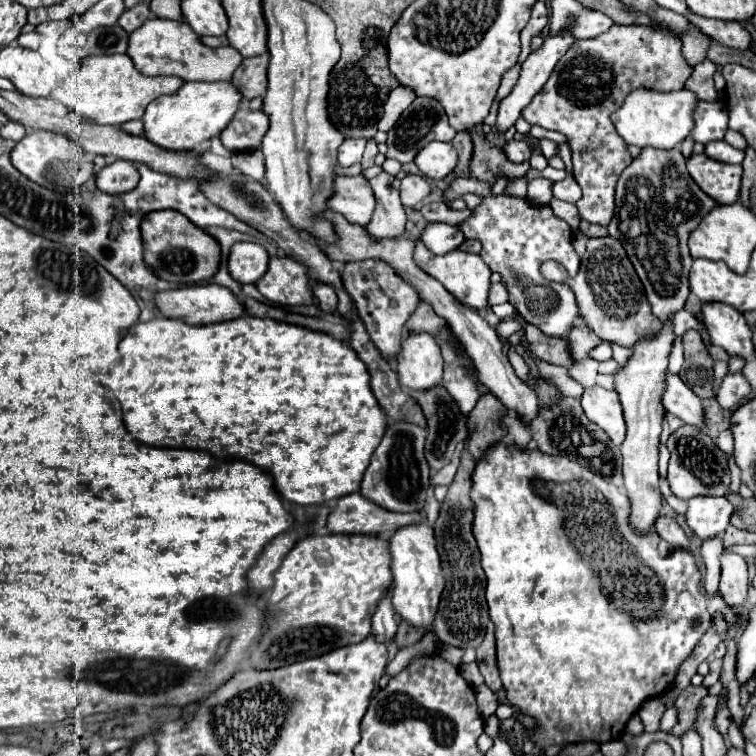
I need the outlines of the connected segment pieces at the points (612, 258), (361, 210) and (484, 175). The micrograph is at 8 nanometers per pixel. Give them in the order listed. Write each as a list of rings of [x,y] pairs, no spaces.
[[[589,239],[587,251],[581,257],[581,269],[569,281],[569,287],[575,293],[583,323],[591,331],[595,331],[597,337],[623,347],[631,347],[631,343],[635,343],[637,339],[659,333],[659,319],[655,319],[655,315],[651,313],[643,285],[619,239]]]
[[[335,175],[333,195],[327,199],[327,207],[341,213],[349,223],[365,227],[371,221],[375,197],[363,175]]]
[[[475,135],[469,169],[473,177],[493,183],[495,175],[505,175],[507,179],[523,177],[529,169],[529,161],[523,161],[519,165],[507,163],[507,159],[503,159],[503,151],[497,145],[491,145],[483,135]]]

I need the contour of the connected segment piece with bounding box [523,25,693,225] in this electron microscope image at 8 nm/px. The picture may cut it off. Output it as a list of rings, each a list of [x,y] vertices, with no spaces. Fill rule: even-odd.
[[[613,25],[611,31],[607,31],[607,33],[599,35],[599,37],[595,37],[595,39],[579,39],[579,41],[559,59],[559,63],[555,65],[555,69],[553,69],[551,77],[547,79],[543,91],[539,91],[539,95],[535,95],[535,99],[531,99],[531,103],[523,109],[523,119],[527,119],[527,121],[533,123],[533,125],[539,125],[539,127],[543,127],[543,129],[553,129],[553,131],[559,131],[559,133],[563,133],[563,135],[569,137],[569,145],[571,145],[571,151],[573,151],[573,177],[577,179],[577,183],[579,183],[581,189],[583,189],[583,199],[577,203],[579,215],[581,215],[583,219],[587,219],[589,223],[595,223],[595,225],[607,225],[607,223],[611,221],[613,209],[615,209],[615,203],[613,203],[615,183],[617,183],[617,179],[619,179],[623,167],[627,167],[627,163],[631,163],[631,153],[627,151],[625,141],[617,135],[617,131],[615,131],[615,127],[613,127],[613,123],[611,123],[611,119],[609,119],[609,115],[611,115],[613,111],[619,109],[619,103],[623,103],[623,95],[627,95],[627,91],[631,91],[631,89],[635,89],[635,87],[651,87],[651,89],[657,89],[657,91],[675,91],[675,89],[683,89],[683,83],[687,81],[687,77],[691,75],[691,71],[693,71],[693,69],[689,69],[689,65],[687,65],[685,59],[681,57],[681,41],[677,39],[677,35],[671,33],[671,31],[663,31],[663,29],[649,27],[649,25]]]

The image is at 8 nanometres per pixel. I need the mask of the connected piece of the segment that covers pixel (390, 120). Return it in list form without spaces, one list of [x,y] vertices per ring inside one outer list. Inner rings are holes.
[[[399,85],[397,89],[393,89],[385,103],[385,111],[379,121],[379,129],[389,131],[395,125],[395,121],[399,119],[399,115],[413,103],[413,99],[415,99],[415,93],[411,89],[407,89],[405,85]]]

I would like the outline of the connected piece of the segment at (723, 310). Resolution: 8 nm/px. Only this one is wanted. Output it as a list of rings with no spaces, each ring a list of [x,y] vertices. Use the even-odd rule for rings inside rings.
[[[703,303],[701,313],[713,345],[723,347],[729,355],[745,359],[753,355],[755,349],[751,343],[751,331],[743,313],[735,311],[735,307],[727,303]]]

